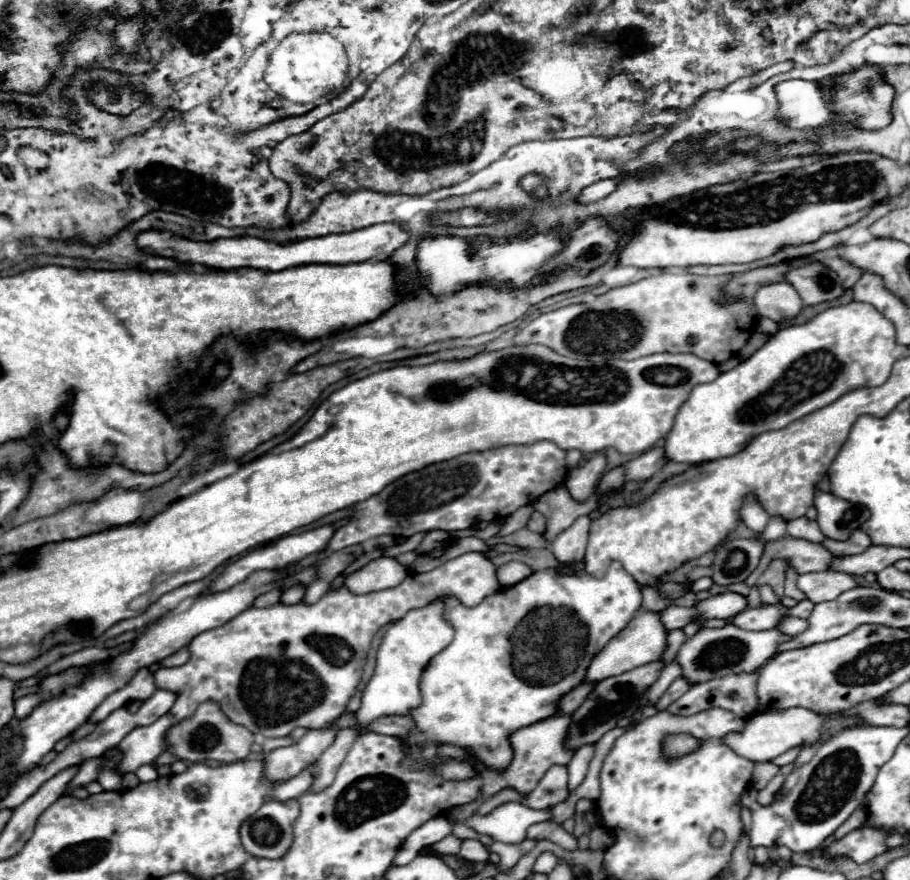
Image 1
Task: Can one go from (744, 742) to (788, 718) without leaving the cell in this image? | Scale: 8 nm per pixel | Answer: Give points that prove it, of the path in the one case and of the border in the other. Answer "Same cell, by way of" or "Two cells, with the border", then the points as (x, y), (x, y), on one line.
Same cell, by way of (767, 736)

